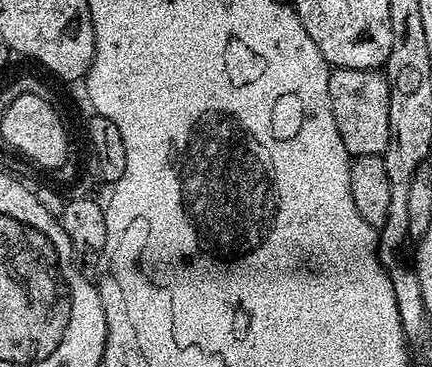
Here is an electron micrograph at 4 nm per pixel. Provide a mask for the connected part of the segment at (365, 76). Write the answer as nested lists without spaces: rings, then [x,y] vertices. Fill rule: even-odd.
[[[333,68],[329,73],[329,97],[339,138],[343,138],[343,146],[350,157],[384,154],[391,118],[391,94],[384,71],[376,68]]]

